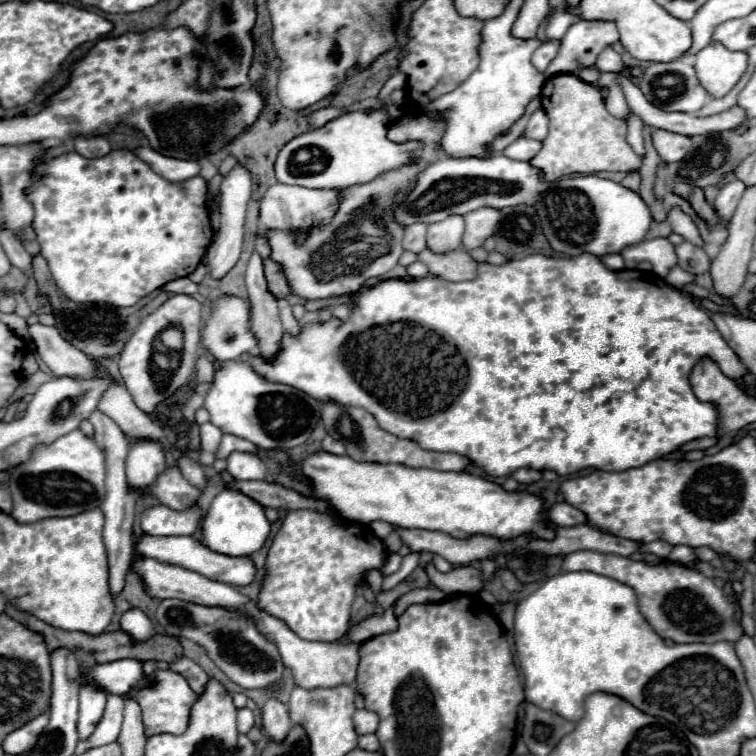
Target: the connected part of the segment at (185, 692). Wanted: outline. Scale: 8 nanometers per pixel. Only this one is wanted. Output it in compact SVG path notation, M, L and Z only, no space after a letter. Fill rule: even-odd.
M157 669L153 673L151 685L143 687L137 691L137 703L143 713L143 725L145 725L145 735L161 735L161 733L171 733L171 735L181 735L189 723L189 709L197 701L197 695L189 689L187 681L173 673L171 669Z

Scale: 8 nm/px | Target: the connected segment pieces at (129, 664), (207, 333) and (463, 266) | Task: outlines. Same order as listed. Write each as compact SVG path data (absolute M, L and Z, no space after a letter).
M119 659L113 663L89 667L83 675L87 681L109 693L127 693L131 687L143 687L149 683L149 679L143 679L141 661L137 659Z
M221 297L215 301L211 309L211 317L203 331L203 345L205 349L219 361L239 359L247 351L255 351L257 341L249 329L249 305L237 297Z
M425 249L417 257L429 267L431 275L445 281L471 281L477 277L477 261L465 249L449 251L445 255L433 255Z

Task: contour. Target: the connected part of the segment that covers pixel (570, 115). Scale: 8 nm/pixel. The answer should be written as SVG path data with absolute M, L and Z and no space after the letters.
M553 75L541 89L541 105L549 115L549 135L541 151L529 161L543 173L545 181L557 181L563 175L589 175L599 171L637 171L643 157L627 143L627 123L615 119L605 109L599 89L581 81L577 75Z

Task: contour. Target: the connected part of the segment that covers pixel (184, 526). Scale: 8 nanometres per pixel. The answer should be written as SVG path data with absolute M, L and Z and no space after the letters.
M165 505L151 507L143 513L141 527L149 535L191 535L197 529L201 511L193 505L187 511L173 511Z

